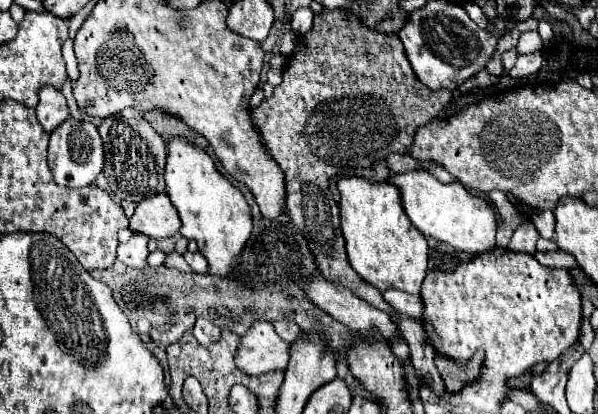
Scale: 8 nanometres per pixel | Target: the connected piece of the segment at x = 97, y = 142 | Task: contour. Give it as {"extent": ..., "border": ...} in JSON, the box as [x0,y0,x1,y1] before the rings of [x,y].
{"extent":[49,117,103,187],"border":[[[69,117],[53,133],[49,141],[49,167],[57,185],[61,187],[85,187],[95,183],[103,169],[103,143],[97,127],[89,121],[77,121]]]}

